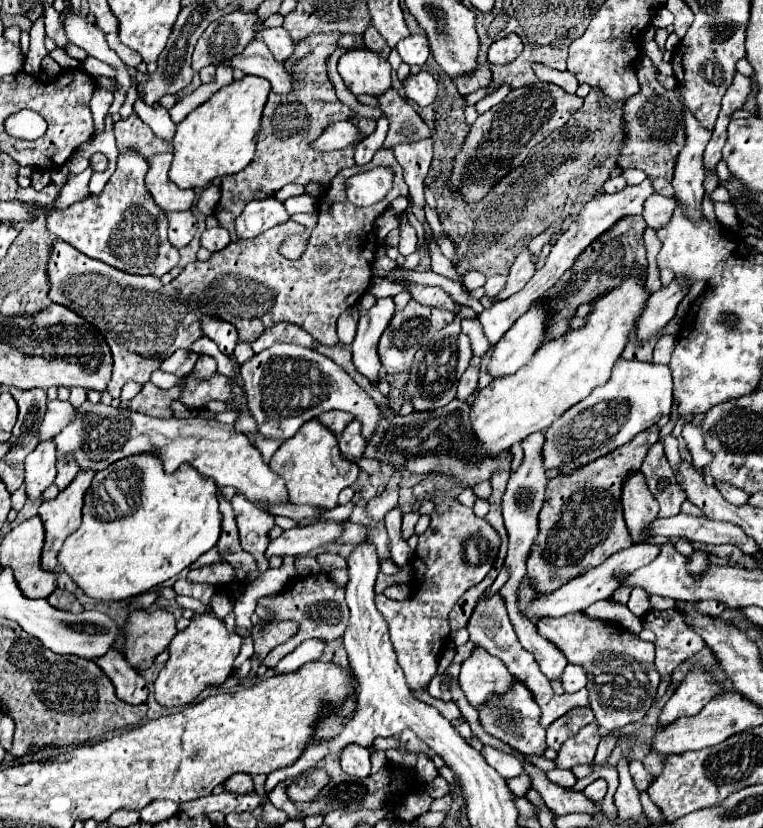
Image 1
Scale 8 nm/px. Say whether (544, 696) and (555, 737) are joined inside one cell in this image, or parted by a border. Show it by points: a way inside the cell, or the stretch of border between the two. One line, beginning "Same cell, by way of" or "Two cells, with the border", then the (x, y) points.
Two cells, with the border (546, 729), (557, 718), (569, 712), (569, 710), (576, 707), (589, 707)

